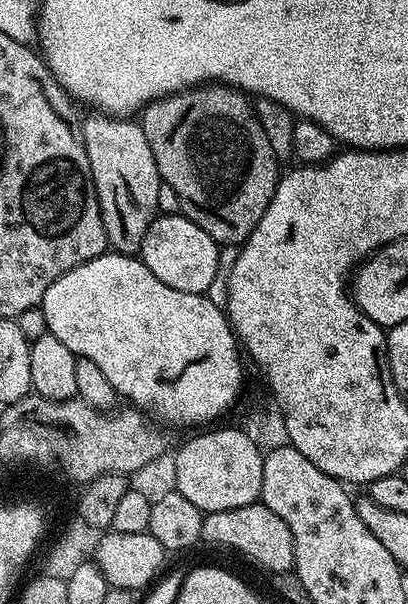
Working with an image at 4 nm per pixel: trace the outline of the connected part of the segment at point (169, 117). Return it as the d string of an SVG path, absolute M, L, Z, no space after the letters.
M212 82L154 100L143 109L141 123L149 150L153 150L153 162L157 162L159 179L173 186L179 212L197 222L216 244L242 245L257 222L261 222L261 214L265 214L281 175L275 161L277 154L273 146L269 146L269 138L265 138L265 130L255 116L252 101L238 87Z

